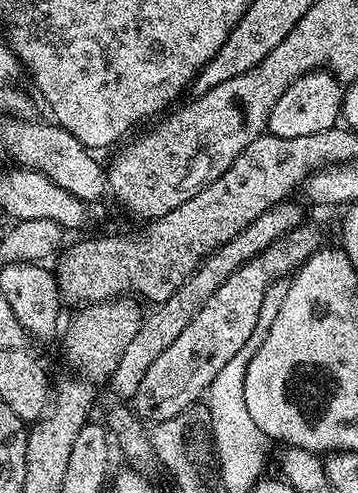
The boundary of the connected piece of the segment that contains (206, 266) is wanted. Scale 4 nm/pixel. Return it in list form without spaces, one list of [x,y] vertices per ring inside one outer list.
[[[284,201],[267,208],[263,216],[259,216],[254,222],[247,224],[247,228],[231,236],[227,244],[215,248],[215,252],[208,254],[201,262],[200,268],[167,301],[156,303],[152,307],[153,311],[150,314],[148,311],[142,317],[139,332],[135,332],[135,340],[127,344],[123,356],[119,356],[119,364],[115,372],[111,372],[108,376],[107,387],[109,386],[111,392],[109,394],[114,399],[131,400],[135,396],[139,383],[147,373],[147,368],[151,368],[155,356],[159,356],[159,352],[163,352],[163,348],[170,346],[179,336],[179,332],[187,328],[187,324],[196,316],[199,308],[213,295],[215,288],[219,288],[219,284],[223,284],[223,280],[231,276],[231,272],[235,272],[244,262],[251,261],[259,252],[275,244],[275,240],[279,240],[287,232],[302,226],[306,221],[304,208],[289,205],[288,201]]]

